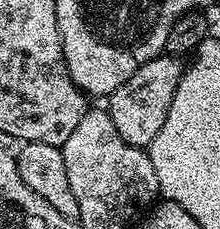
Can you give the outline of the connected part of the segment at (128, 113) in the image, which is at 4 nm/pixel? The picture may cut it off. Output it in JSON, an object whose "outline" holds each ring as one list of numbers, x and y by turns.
{"outline":[[166,53,155,59,145,61,125,85,121,85,109,97,109,110,113,125,117,125,117,133,125,137,131,147,150,148,153,137,161,133,161,125,165,125,165,117,169,117,169,105,173,105,173,93,177,93,177,85,181,85,181,77,185,70,182,58]]}

